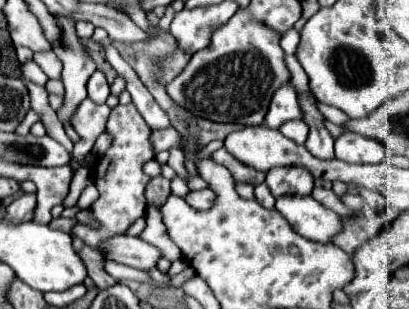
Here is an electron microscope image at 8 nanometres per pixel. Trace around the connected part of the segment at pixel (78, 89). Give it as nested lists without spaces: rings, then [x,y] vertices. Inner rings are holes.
[[[54,16],[58,24],[62,24],[62,48],[54,48],[56,56],[62,60],[62,84],[66,88],[64,106],[58,110],[58,118],[66,124],[74,114],[76,106],[86,98],[86,82],[96,70],[96,62],[82,46],[80,38],[76,36],[76,22],[66,20],[66,16]]]

